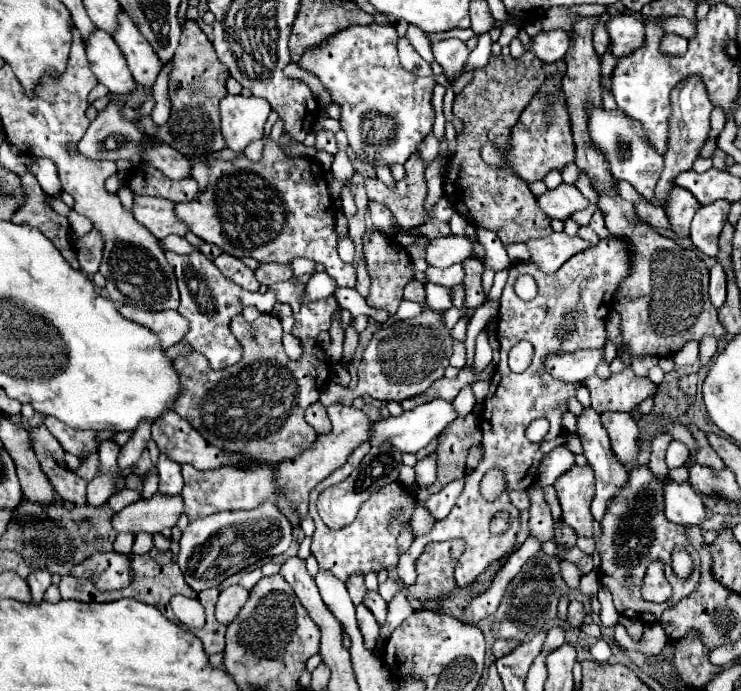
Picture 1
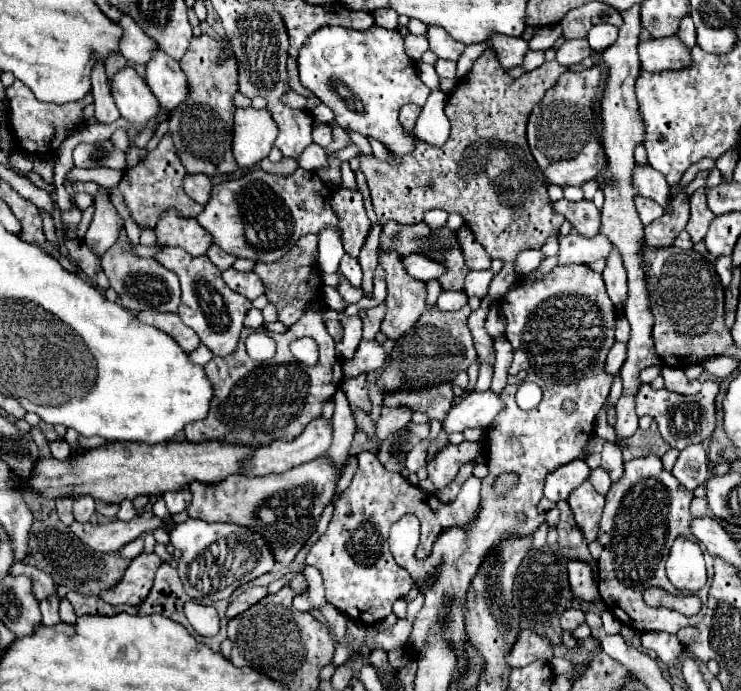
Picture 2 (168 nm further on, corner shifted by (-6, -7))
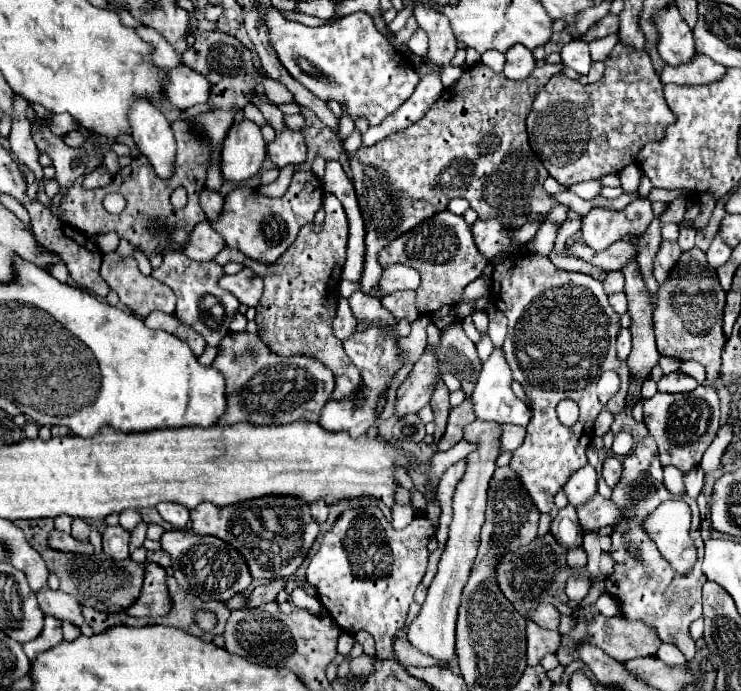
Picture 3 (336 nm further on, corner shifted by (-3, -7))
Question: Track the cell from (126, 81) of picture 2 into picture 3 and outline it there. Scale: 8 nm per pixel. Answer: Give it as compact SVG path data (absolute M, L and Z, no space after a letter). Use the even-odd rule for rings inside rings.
M137 100L131 104L129 112L133 140L139 152L151 162L155 174L161 180L167 180L175 168L175 138L171 132L171 124L167 118L145 100Z

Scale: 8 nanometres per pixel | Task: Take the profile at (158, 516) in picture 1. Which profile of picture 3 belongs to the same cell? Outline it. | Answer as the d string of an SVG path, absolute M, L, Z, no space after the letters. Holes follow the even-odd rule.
M59 530L49 532L47 544L49 544L49 548L55 548L59 552L75 552L75 554L91 554L93 552L91 544L79 542L71 534L65 534L65 532L59 532Z

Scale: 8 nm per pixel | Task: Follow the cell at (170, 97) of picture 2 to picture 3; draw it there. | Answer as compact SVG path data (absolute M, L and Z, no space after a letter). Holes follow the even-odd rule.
M183 64L169 70L167 100L177 108L187 110L195 104L205 104L209 100L209 94L211 94L211 84L203 74Z

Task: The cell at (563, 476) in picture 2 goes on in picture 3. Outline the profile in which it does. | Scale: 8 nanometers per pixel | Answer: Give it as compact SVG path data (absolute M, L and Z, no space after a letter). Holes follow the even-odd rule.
M591 464L583 466L569 478L563 492L567 494L571 506L579 508L579 504L587 504L587 500L591 500L591 496L597 492L597 470Z

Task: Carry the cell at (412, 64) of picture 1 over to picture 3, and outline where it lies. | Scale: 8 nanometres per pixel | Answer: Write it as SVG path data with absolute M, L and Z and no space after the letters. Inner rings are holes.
M417 28L415 32L413 32L413 36L411 36L411 40L409 40L409 50L413 52L413 54L417 54L417 56L425 56L427 54L427 34L421 30L421 28Z

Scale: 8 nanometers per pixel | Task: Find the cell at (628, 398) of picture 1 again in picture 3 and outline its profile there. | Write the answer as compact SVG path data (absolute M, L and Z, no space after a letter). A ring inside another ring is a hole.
M701 384L687 394L657 392L653 398L645 400L643 412L645 426L649 434L657 440L661 464L675 466L681 472L689 472L701 462L703 452L709 448L719 430L719 398L709 384Z

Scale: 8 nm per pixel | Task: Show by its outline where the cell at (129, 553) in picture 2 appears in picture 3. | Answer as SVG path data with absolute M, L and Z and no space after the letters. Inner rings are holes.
M105 526L103 530L103 552L115 560L129 558L129 532L121 526Z

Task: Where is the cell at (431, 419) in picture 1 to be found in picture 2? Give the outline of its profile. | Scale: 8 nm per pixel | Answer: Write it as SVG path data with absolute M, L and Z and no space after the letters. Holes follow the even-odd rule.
M490 390L482 394L472 392L460 398L460 402L450 408L446 418L442 420L442 430L446 434L452 434L452 432L464 432L468 428L486 428L500 412L500 408L502 402L498 394Z

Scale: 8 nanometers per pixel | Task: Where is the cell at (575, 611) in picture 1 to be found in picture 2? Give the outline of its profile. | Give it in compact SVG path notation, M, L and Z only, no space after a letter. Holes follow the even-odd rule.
M570 608L570 610L566 610L566 612L560 616L560 626L562 626L564 630L570 630L570 632L574 632L574 628L578 628L578 626L584 624L584 622L586 622L586 614L584 614L582 610Z

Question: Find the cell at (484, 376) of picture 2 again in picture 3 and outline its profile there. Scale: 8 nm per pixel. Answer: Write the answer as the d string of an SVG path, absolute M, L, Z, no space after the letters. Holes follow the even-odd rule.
M487 332L481 334L481 340L477 342L477 352L479 352L479 358L485 362L489 358L489 354L493 352L493 344L491 344L491 338L487 336Z

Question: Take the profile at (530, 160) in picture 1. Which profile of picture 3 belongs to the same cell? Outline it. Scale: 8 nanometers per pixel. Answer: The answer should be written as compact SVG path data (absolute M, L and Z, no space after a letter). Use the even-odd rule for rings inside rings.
M617 42L609 58L605 60L605 72L599 82L583 86L577 80L567 78L563 72L555 74L533 102L533 108L527 116L527 132L529 144L547 168L549 176L569 188L577 182L599 180L607 174L619 174L627 164L633 164L637 160L637 154L645 144L663 140L667 124L673 122L675 116L667 108L667 102L663 98L663 84L651 64L649 54L643 48L627 48L625 44Z

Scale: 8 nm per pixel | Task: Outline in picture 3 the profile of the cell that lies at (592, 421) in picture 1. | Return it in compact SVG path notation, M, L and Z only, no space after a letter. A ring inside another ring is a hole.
M605 458L605 462L603 462L601 476L603 476L603 480L607 482L607 486L609 488L613 488L617 482L619 482L619 476L621 476L621 462L617 460L617 458Z

